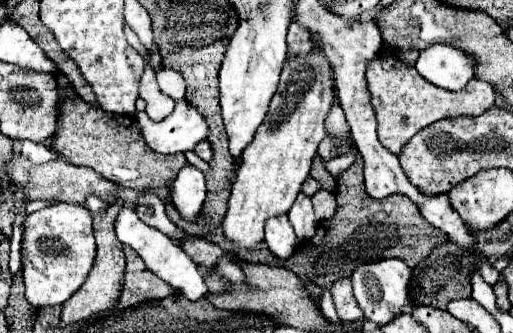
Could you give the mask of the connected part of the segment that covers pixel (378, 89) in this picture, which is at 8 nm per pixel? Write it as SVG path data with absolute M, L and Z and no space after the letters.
M382 47L382 51L378 53L384 53L384 55L376 55L368 67L366 67L366 81L368 81L368 91L370 91L370 97L372 97L372 109L374 109L374 115L378 119L378 141L394 155L400 155L402 153L402 147L418 133L422 131L424 127L432 125L434 121L438 119L448 119L448 117L460 117L460 115L482 115L486 109L490 109L494 105L494 89L490 83L486 81L478 81L478 79L472 79L466 89L458 91L458 93L452 93L452 91L444 91L436 85L430 85L414 67L402 63L398 59L398 55L394 51L388 51L386 47Z

